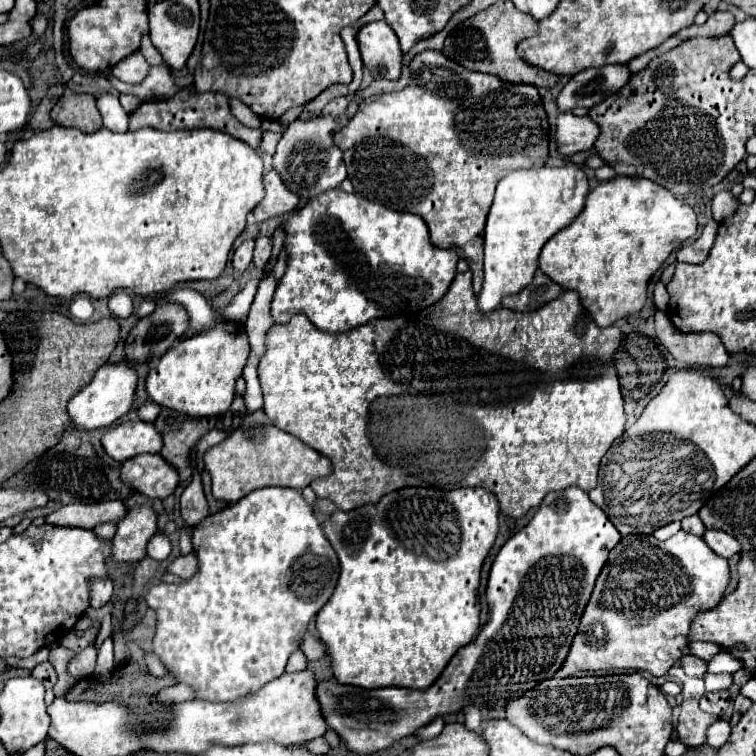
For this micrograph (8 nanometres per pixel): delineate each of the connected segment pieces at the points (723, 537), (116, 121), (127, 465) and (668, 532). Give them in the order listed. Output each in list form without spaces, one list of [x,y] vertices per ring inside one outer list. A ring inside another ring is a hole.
[[[710,529],[710,531],[704,533],[704,541],[708,543],[708,547],[710,547],[716,555],[726,557],[726,559],[732,557],[732,555],[736,555],[736,553],[740,551],[738,541],[736,541],[732,535],[724,533],[724,531],[714,531],[714,529]]]
[[[102,93],[96,99],[96,105],[98,105],[98,111],[104,119],[104,127],[108,127],[110,131],[118,131],[118,133],[128,131],[128,113],[122,109],[118,95]]]
[[[136,455],[120,465],[120,477],[138,493],[150,499],[168,497],[176,485],[178,475],[160,455]]]
[[[676,521],[676,523],[668,523],[666,527],[656,529],[652,535],[654,535],[656,539],[662,539],[662,541],[664,541],[664,539],[670,539],[676,531],[680,531],[680,523],[678,523],[678,521]]]

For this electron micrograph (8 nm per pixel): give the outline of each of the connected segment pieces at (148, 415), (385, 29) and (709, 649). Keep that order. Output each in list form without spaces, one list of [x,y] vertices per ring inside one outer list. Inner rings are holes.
[[[148,401],[148,403],[144,403],[142,407],[138,407],[136,409],[136,415],[142,419],[142,421],[148,421],[148,423],[152,423],[154,419],[156,419],[156,415],[160,413],[160,405],[158,403],[154,403],[154,401]]]
[[[372,21],[362,25],[356,39],[362,61],[370,69],[372,77],[398,81],[402,69],[402,49],[396,33],[386,25],[386,21]]]
[[[694,641],[694,643],[690,643],[688,645],[690,647],[690,653],[692,655],[696,655],[696,657],[700,657],[700,659],[710,659],[710,657],[714,657],[718,651],[720,651],[720,647],[718,645],[714,645],[714,643],[704,643],[704,641]]]

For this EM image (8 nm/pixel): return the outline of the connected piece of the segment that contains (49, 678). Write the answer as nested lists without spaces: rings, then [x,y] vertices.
[[[44,661],[44,663],[36,665],[36,667],[30,671],[30,675],[36,677],[36,679],[40,679],[46,689],[54,687],[54,683],[56,683],[56,671],[54,671],[54,667],[52,667],[50,661]]]

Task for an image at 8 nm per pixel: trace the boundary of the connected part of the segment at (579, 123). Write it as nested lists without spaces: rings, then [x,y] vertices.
[[[560,113],[556,123],[556,145],[562,155],[574,155],[578,151],[590,151],[600,129],[590,117],[576,117],[572,113]]]

